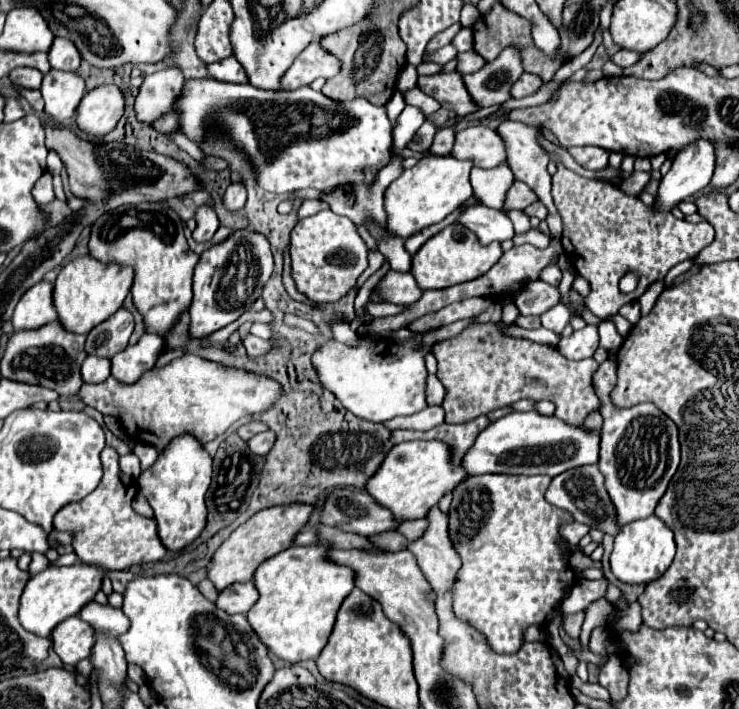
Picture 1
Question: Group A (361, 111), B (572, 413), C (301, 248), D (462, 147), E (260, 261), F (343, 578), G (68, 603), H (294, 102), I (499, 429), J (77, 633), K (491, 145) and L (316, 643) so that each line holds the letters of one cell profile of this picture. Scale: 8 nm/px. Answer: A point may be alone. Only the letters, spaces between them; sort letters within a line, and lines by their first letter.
A H
B
C
D K
E
F L
G
I
J

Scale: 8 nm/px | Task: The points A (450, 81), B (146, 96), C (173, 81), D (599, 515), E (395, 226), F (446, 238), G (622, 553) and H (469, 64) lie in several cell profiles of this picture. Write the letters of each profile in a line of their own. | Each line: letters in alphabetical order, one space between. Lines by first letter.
A
B C
D
E
F
G
H

